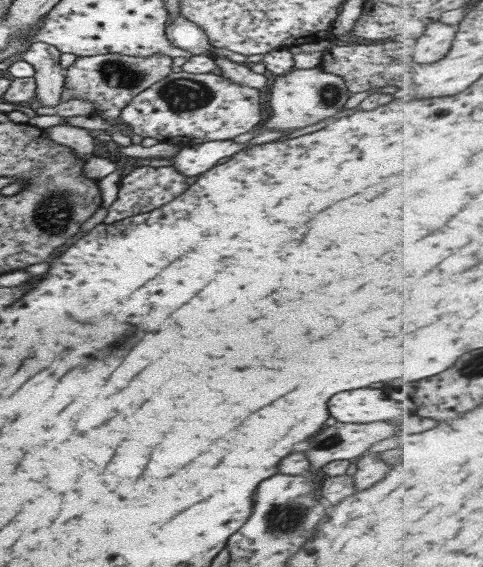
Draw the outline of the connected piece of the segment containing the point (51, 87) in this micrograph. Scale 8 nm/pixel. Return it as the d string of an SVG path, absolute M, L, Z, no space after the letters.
M33 42L21 54L21 59L29 63L35 73L36 100L45 107L53 107L60 102L64 84L63 70L59 66L60 51L45 42Z

